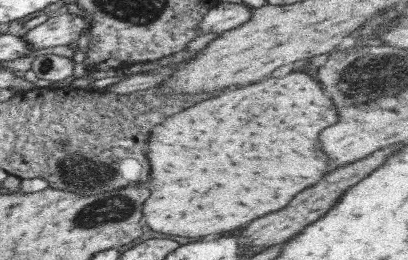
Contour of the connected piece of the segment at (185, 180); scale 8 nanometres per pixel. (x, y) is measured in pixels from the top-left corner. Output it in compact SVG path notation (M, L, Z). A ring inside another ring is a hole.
M304 73L268 77L262 83L238 87L164 119L148 141L150 197L140 207L146 225L166 235L204 237L236 229L256 217L282 209L298 191L314 185L326 173L328 159L314 141L334 121L338 121L334 105L322 95L320 85ZM270 181L282 181L288 187L270 187Z

